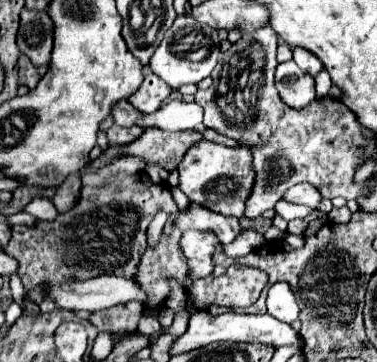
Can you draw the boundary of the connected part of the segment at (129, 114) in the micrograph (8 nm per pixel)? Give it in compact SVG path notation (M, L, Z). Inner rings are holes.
M121 100L113 106L111 110L111 116L115 118L115 124L117 126L133 126L137 122L139 116L143 116L141 112L137 112L127 100Z

